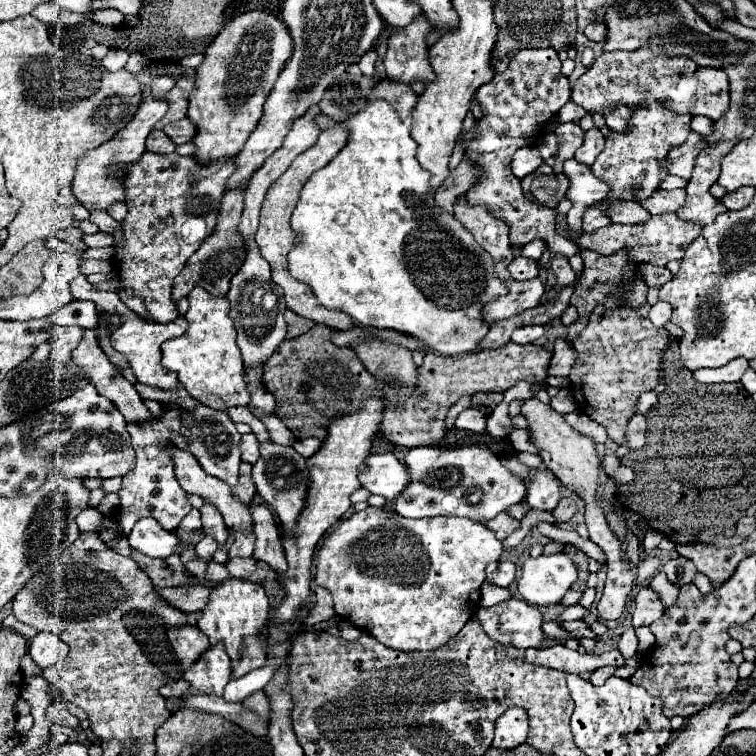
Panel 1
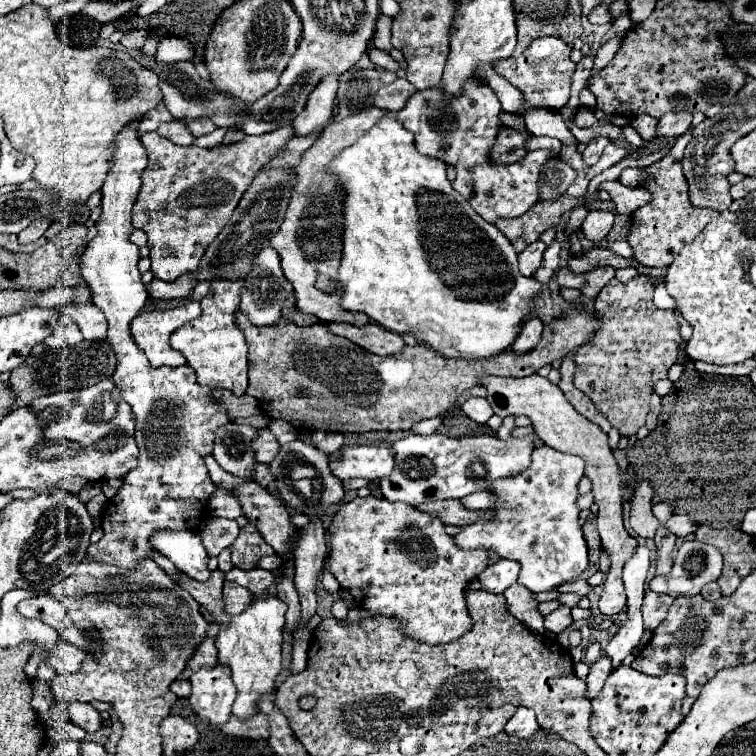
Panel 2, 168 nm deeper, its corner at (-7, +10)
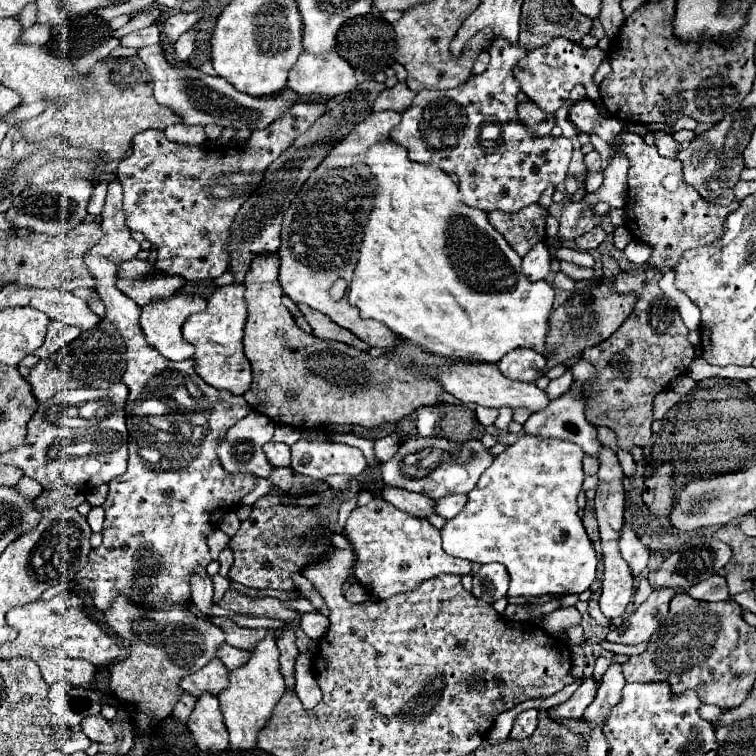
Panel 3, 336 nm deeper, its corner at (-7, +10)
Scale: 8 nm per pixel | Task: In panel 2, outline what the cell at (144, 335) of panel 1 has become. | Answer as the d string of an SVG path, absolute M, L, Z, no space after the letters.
M194 300L184 302L184 306L178 308L142 312L130 324L132 338L146 352L152 366L184 366L186 358L170 346L170 336L176 328L198 318L200 314L200 302Z

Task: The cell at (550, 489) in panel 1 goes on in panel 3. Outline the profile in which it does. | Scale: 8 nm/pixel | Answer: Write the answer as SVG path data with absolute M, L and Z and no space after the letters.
M522 436L518 442L498 454L492 466L480 476L476 488L468 492L464 510L442 528L442 548L446 554L478 564L500 562L510 574L510 596L542 596L542 594L580 594L596 578L598 558L592 542L578 516L576 496L582 490L582 458L580 446L564 440L540 440Z

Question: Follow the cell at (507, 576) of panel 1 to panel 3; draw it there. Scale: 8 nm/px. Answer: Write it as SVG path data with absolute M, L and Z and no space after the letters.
M484 564L474 572L472 594L484 602L496 602L508 592L508 570L504 564Z

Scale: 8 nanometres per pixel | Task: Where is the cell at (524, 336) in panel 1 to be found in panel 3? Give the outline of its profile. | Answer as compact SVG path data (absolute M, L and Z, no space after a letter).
M514 348L498 364L504 376L520 382L534 382L544 366L544 356L540 356L534 348Z

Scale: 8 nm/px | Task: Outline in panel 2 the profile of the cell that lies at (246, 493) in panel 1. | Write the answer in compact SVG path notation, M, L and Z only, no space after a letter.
M258 464L256 466L256 472L254 472L254 480L260 484L260 486L268 486L272 480L274 480L274 474L270 472L270 468L266 464Z

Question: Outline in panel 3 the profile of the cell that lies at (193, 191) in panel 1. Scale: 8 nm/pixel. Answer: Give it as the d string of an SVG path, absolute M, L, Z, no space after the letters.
M298 102L288 114L272 122L264 130L254 130L248 142L242 146L224 150L208 150L200 146L188 146L170 142L162 130L146 130L134 136L132 154L120 160L118 180L124 186L124 214L126 226L130 230L142 232L146 240L156 248L156 268L168 276L184 276L186 280L206 280L218 278L228 270L226 242L230 236L230 224L238 208L246 198L256 190L262 180L264 170L274 162L298 136L302 136L322 114L326 112L324 104L306 104Z

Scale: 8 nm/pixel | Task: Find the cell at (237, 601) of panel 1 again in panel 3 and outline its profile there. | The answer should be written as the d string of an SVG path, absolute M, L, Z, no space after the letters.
M268 630L266 638L254 644L252 650L248 650L250 658L246 664L242 664L236 670L230 670L228 680L230 686L220 692L220 710L224 716L224 724L230 732L230 748L234 750L252 750L256 748L256 734L258 730L268 722L276 702L282 698L286 686L284 676L280 674L278 664L278 648L276 648L276 636L274 630Z

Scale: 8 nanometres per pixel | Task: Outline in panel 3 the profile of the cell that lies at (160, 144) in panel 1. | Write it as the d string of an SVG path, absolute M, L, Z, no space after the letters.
M172 124L164 130L166 138L180 144L194 144L200 146L206 142L206 134L202 126L186 126L186 124Z

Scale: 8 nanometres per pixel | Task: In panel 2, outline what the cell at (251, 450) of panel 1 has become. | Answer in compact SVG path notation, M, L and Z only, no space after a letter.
M266 428L260 432L260 436L252 442L252 448L256 452L256 460L258 462L272 462L276 458L276 454L280 452L280 444L278 440L274 438L274 434Z

